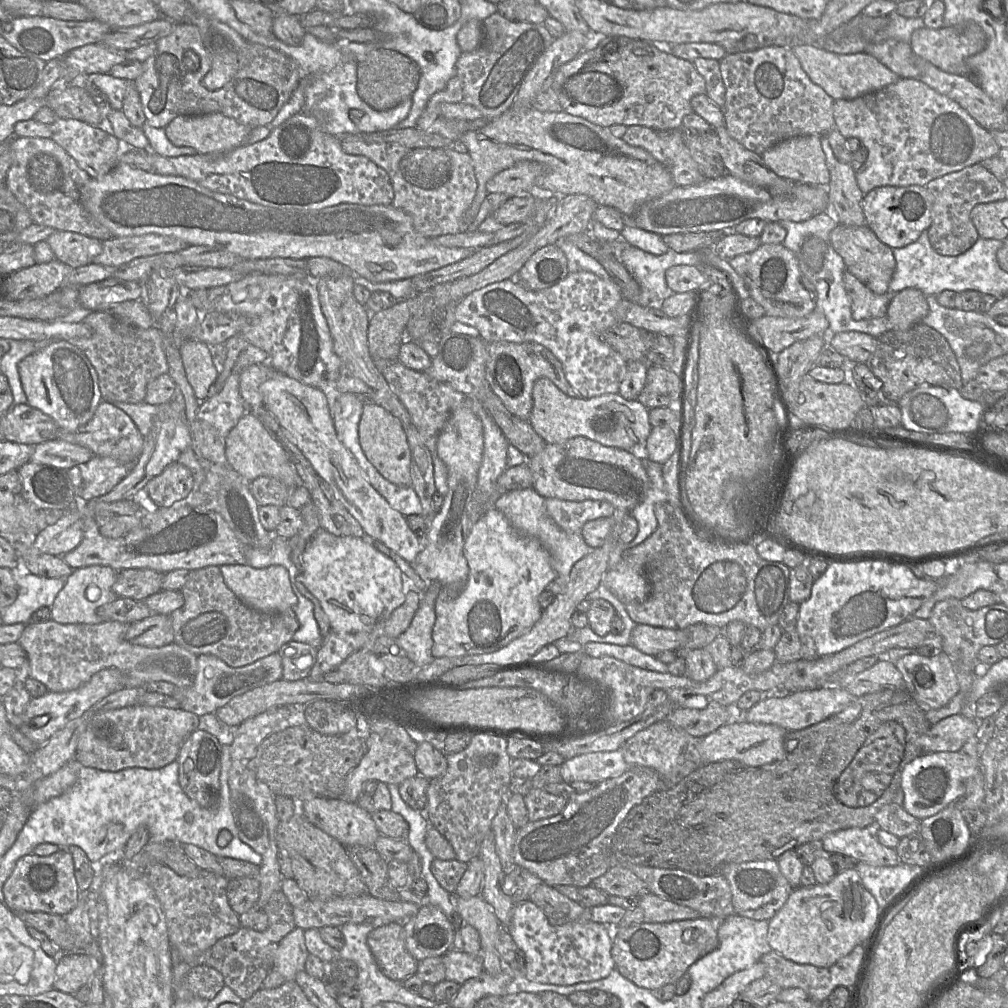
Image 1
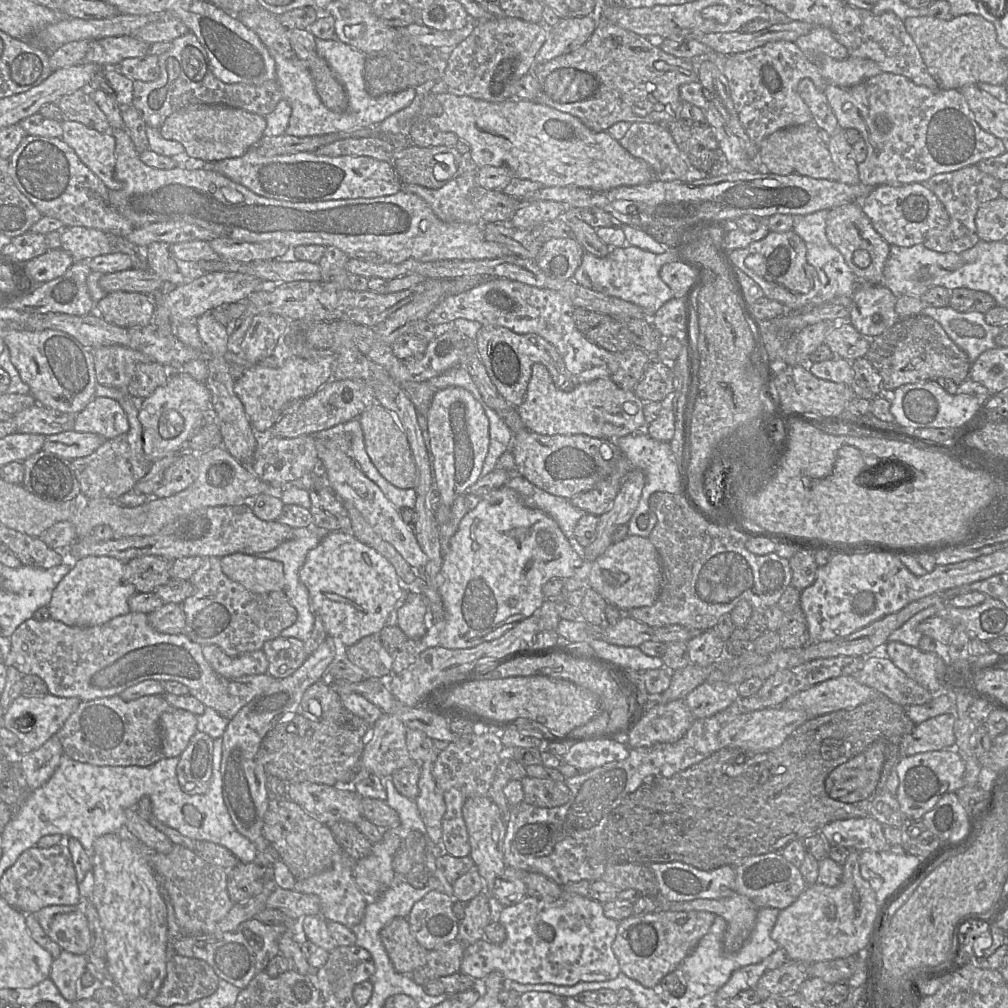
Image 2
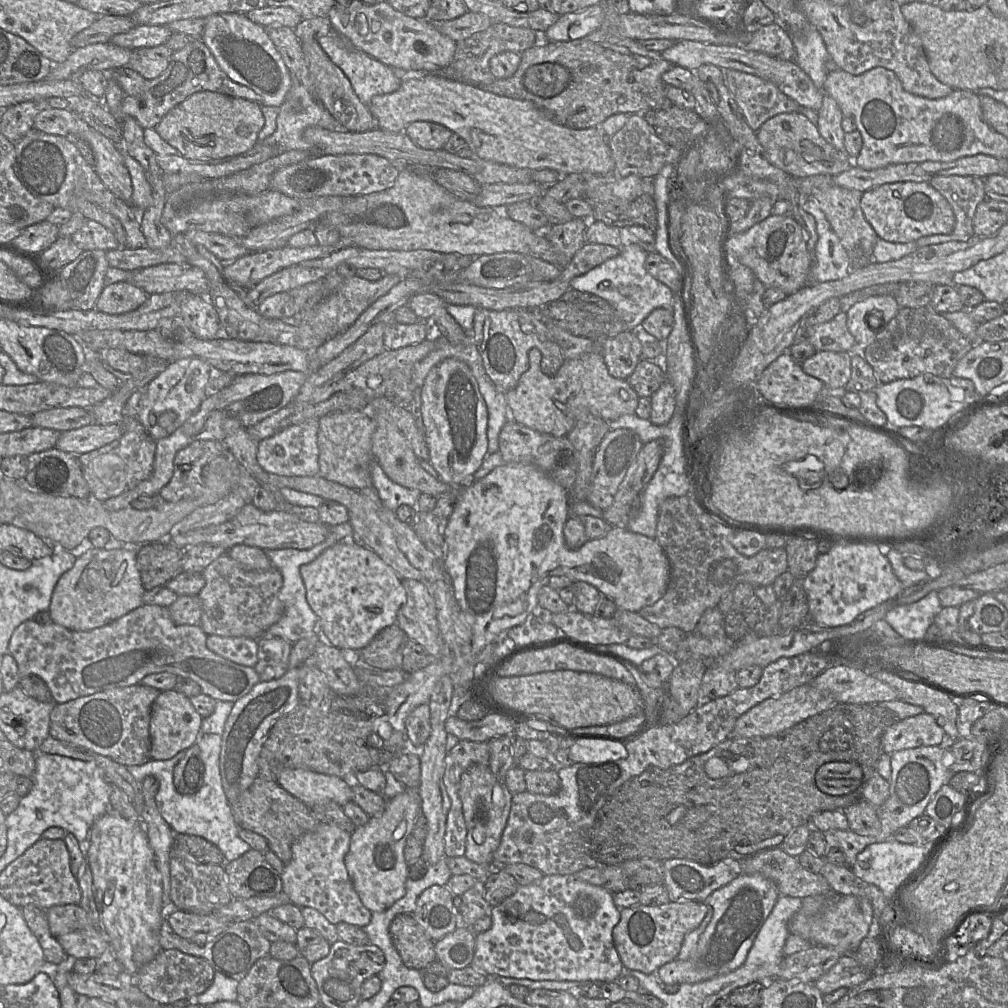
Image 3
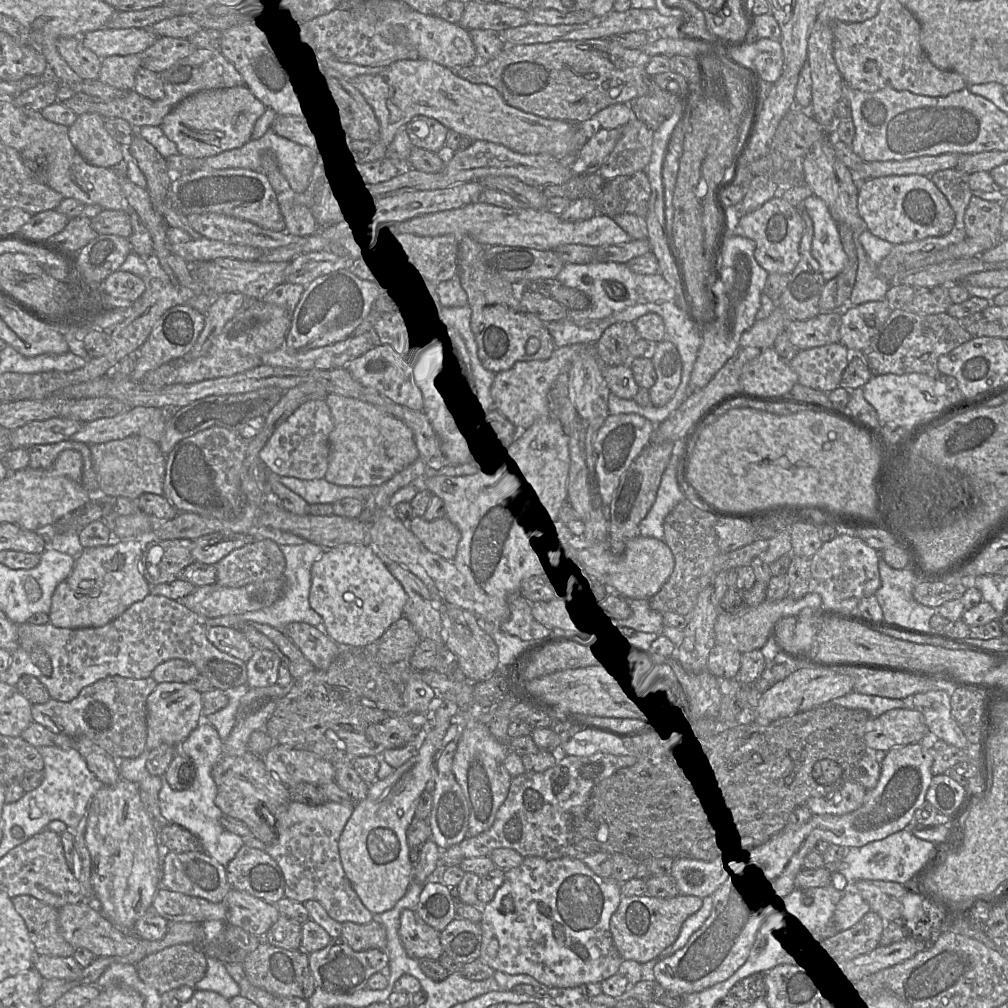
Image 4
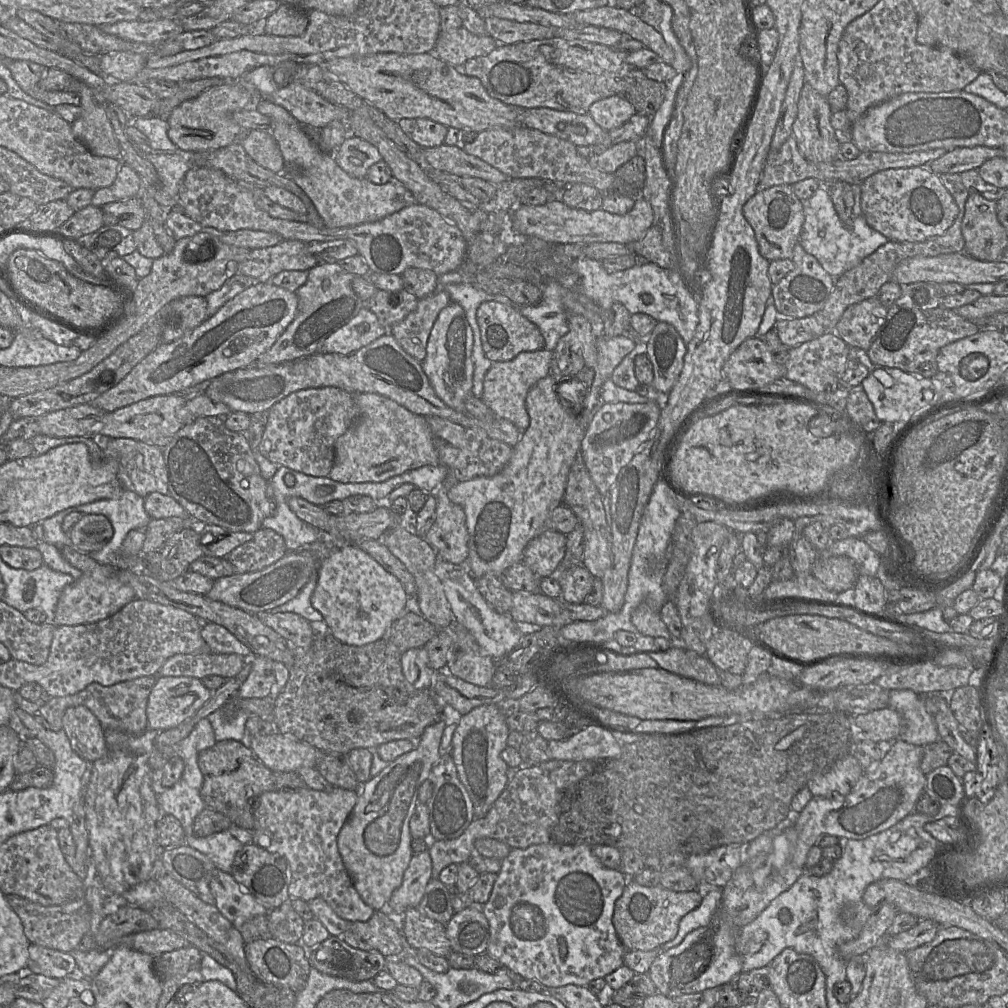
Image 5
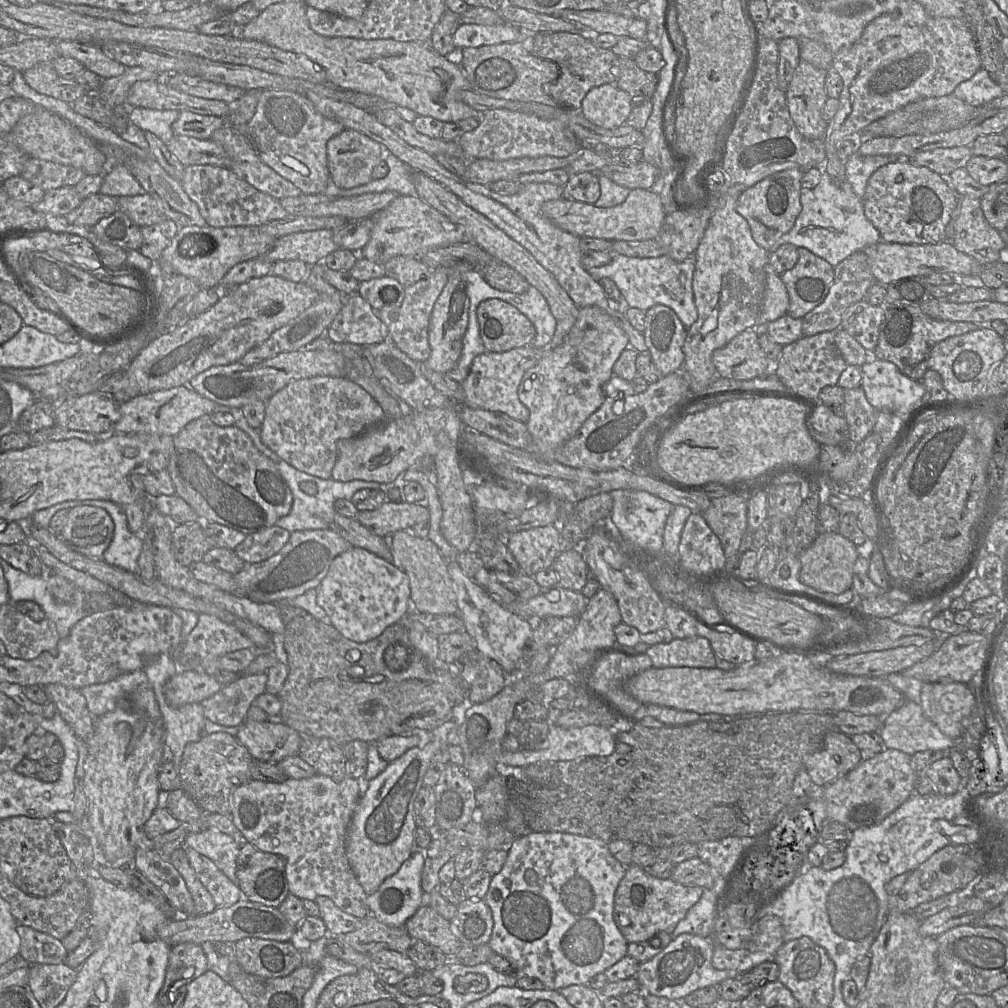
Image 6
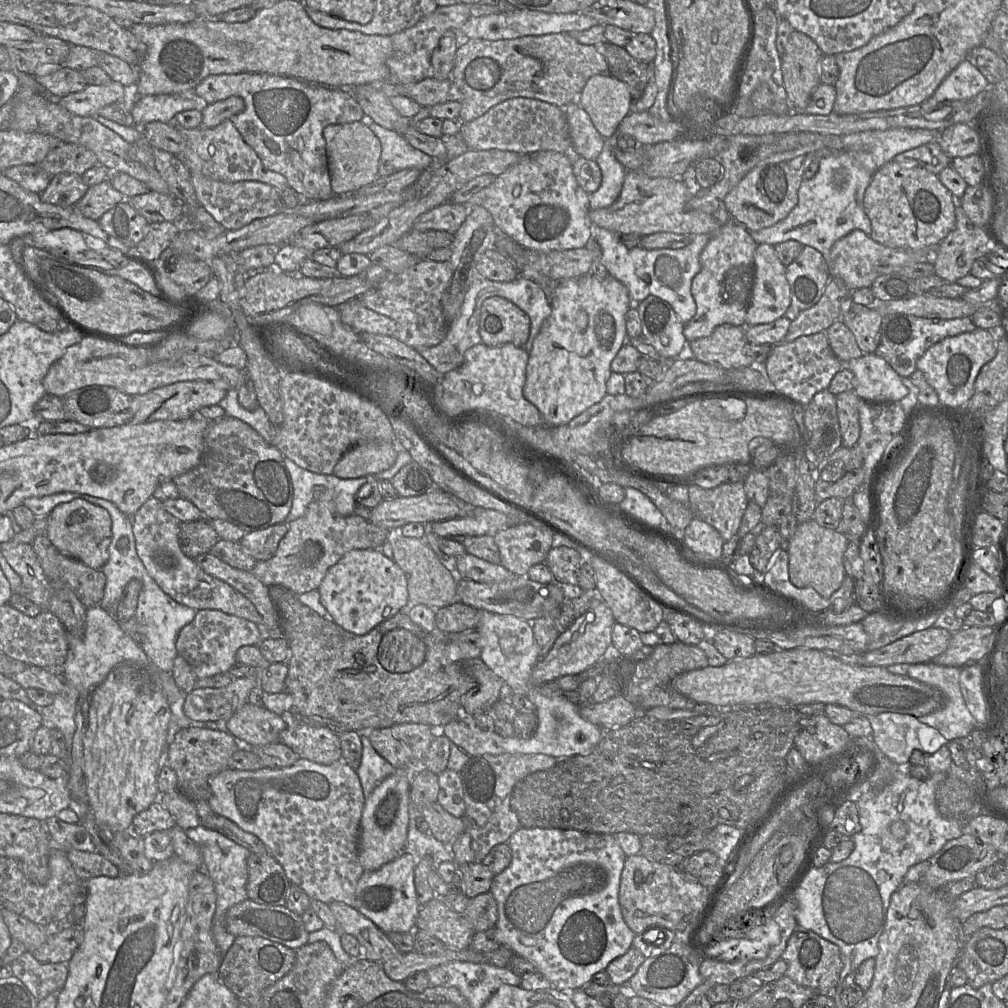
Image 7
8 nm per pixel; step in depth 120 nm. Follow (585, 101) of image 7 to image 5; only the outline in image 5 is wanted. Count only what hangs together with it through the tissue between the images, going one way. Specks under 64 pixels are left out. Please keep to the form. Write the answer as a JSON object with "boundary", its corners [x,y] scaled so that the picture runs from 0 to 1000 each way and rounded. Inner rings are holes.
{"boundary":[[[618,94],[593,99],[583,109],[583,114],[600,130],[616,126],[629,113],[631,111],[628,105]]]}

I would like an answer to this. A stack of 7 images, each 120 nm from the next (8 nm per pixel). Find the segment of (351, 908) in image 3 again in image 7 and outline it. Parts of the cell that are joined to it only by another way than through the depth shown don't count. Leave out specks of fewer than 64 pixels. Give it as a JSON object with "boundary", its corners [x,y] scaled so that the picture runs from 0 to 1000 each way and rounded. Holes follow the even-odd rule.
{"boundary":[[[298,752],[287,761],[262,761],[253,765],[225,762],[210,772],[209,786],[204,796],[211,806],[256,830],[281,860],[289,877],[297,879],[309,893],[323,897],[335,894],[351,901],[354,876],[361,866],[356,855],[355,837],[362,791],[355,769],[339,753],[319,759]]]}

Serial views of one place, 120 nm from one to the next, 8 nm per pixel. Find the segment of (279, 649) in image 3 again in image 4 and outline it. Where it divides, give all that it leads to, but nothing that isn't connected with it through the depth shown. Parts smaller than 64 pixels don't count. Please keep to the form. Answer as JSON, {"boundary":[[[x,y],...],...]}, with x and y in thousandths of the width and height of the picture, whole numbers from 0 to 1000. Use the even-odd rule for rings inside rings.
{"boundary":[[[253,644],[244,657],[245,680],[247,683],[260,683],[274,679],[276,675],[278,653],[270,646]]]}

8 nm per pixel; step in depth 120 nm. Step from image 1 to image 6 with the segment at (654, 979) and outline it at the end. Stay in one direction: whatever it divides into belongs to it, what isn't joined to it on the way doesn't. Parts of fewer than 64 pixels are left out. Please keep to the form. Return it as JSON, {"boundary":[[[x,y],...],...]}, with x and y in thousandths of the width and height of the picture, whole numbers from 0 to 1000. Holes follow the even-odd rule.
{"boundary":[[[625,857],[610,885],[610,916],[623,936],[643,934],[654,925],[667,927],[674,914],[696,890],[697,883],[692,879],[679,879],[666,871],[651,871],[636,860]]]}

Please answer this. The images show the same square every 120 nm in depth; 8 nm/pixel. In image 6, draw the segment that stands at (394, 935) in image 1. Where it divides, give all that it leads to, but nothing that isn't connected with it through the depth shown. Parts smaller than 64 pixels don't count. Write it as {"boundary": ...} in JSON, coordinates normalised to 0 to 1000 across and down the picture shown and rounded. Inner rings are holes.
{"boundary":[[[422,895],[403,914],[401,921],[410,933],[428,937],[444,949],[451,948],[458,938],[449,927],[446,915]]]}

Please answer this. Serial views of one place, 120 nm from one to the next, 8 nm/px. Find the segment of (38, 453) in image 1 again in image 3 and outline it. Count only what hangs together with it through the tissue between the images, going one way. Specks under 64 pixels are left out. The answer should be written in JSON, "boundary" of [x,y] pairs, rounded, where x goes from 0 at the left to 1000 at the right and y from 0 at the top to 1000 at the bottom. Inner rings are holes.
{"boundary":[[[120,421],[88,422],[62,429],[55,443],[61,447],[81,451],[102,443],[121,433]]]}

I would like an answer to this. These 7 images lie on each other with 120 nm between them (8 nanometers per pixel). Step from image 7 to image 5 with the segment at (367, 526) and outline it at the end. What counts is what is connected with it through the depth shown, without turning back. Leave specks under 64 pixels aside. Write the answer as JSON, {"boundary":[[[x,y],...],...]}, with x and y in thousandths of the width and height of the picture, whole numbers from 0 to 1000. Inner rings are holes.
{"boundary":[[[319,536],[308,542],[300,542],[291,547],[285,547],[283,551],[270,561],[254,567],[231,569],[212,575],[210,584],[204,591],[227,601],[237,603],[254,610],[257,607],[267,606],[292,593],[302,580],[307,576],[321,552],[337,540],[328,539],[327,536]]]}

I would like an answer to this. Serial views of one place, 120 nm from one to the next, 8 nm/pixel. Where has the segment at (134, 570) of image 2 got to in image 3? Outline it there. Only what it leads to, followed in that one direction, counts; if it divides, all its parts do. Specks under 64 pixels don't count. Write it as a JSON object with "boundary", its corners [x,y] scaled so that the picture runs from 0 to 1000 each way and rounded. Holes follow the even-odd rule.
{"boundary":[[[163,535],[136,545],[136,563],[144,586],[165,580],[181,566],[184,546]]]}

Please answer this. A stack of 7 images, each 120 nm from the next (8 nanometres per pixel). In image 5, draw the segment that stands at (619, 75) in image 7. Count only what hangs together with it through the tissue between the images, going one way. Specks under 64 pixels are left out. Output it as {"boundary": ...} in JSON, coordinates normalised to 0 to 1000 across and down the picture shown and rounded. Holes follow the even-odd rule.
{"boundary":[[[627,67],[627,83],[618,95],[634,114],[648,116],[660,98],[661,82],[643,77],[637,69]]]}

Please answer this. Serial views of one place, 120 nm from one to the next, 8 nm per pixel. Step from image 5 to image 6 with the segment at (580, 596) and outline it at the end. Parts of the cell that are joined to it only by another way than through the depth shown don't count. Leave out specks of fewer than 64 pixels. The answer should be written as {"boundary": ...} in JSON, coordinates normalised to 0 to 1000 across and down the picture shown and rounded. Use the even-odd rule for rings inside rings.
{"boundary":[[[558,546],[550,556],[547,564],[552,568],[554,580],[558,583],[569,587],[576,587],[579,583],[583,562],[576,547]]]}

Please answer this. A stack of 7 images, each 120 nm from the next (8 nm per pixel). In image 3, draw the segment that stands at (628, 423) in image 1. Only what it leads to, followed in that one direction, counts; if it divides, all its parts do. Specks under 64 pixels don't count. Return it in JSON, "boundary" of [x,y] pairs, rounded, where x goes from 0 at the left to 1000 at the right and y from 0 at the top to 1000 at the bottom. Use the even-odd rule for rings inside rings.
{"boundary":[[[527,346],[524,367],[509,386],[500,389],[508,418],[536,430],[562,434],[575,410],[585,410],[602,419],[630,410],[635,394],[623,377],[609,375],[604,371],[595,347],[572,356],[560,357],[554,369],[547,374],[537,368],[537,355],[534,346]]]}

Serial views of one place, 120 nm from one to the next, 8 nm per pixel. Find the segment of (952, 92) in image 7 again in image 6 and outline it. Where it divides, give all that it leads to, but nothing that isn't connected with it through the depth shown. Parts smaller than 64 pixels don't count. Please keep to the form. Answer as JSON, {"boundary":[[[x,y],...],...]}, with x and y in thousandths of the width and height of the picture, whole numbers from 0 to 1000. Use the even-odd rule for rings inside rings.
{"boundary":[[[972,67],[961,79],[953,81],[946,88],[944,94],[963,105],[972,106],[996,92],[995,88],[982,76],[981,72]]]}

